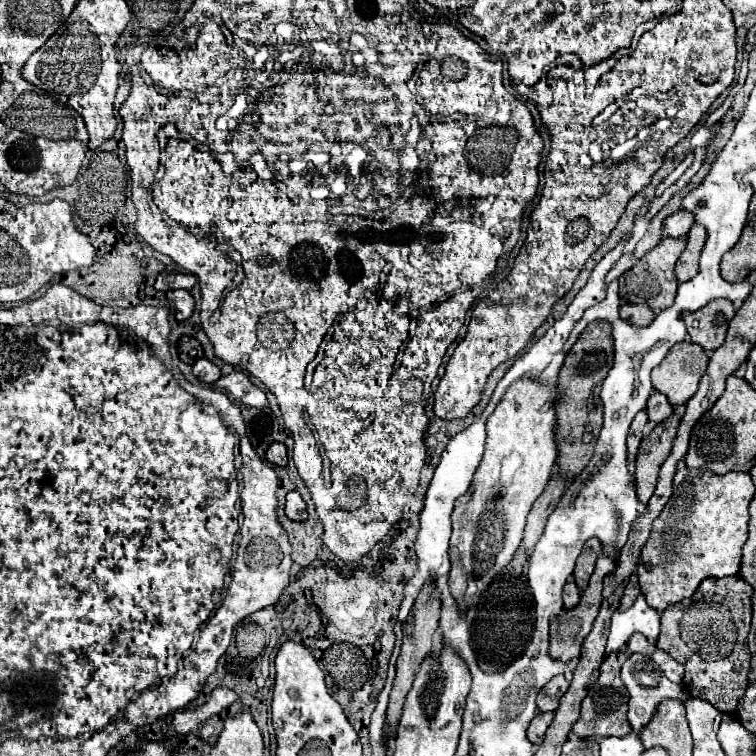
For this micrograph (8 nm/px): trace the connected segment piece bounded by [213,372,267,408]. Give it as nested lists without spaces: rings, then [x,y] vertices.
[[[233,372],[227,376],[221,376],[213,388],[225,388],[229,390],[239,402],[243,402],[245,406],[253,406],[253,408],[263,408],[267,404],[267,396],[263,390],[259,390],[255,384],[249,382],[247,374],[243,372]]]

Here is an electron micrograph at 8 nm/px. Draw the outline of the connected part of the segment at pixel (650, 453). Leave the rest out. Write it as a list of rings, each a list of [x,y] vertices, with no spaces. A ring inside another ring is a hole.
[[[673,414],[667,420],[659,422],[641,440],[635,462],[635,490],[637,490],[637,498],[643,504],[647,504],[655,492],[659,468],[665,462],[665,458],[671,454],[673,440],[677,436],[677,426],[679,426],[679,416]]]

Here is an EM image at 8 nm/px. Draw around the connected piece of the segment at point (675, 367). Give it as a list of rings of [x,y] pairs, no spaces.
[[[695,342],[675,344],[667,358],[651,372],[653,388],[667,396],[671,406],[687,404],[707,370],[707,352]]]

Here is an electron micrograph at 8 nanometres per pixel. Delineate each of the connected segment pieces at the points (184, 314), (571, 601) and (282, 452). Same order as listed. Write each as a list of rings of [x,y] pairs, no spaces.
[[[169,290],[167,298],[173,302],[173,306],[175,306],[175,318],[179,322],[191,318],[191,314],[195,310],[195,300],[193,300],[193,296],[187,290]]]
[[[569,580],[567,584],[565,584],[565,588],[563,588],[563,602],[565,602],[565,608],[567,610],[571,610],[577,602],[579,602],[579,588],[577,588],[577,584],[573,582],[573,580]]]
[[[273,442],[267,450],[267,460],[275,466],[287,466],[287,448],[281,442]]]

